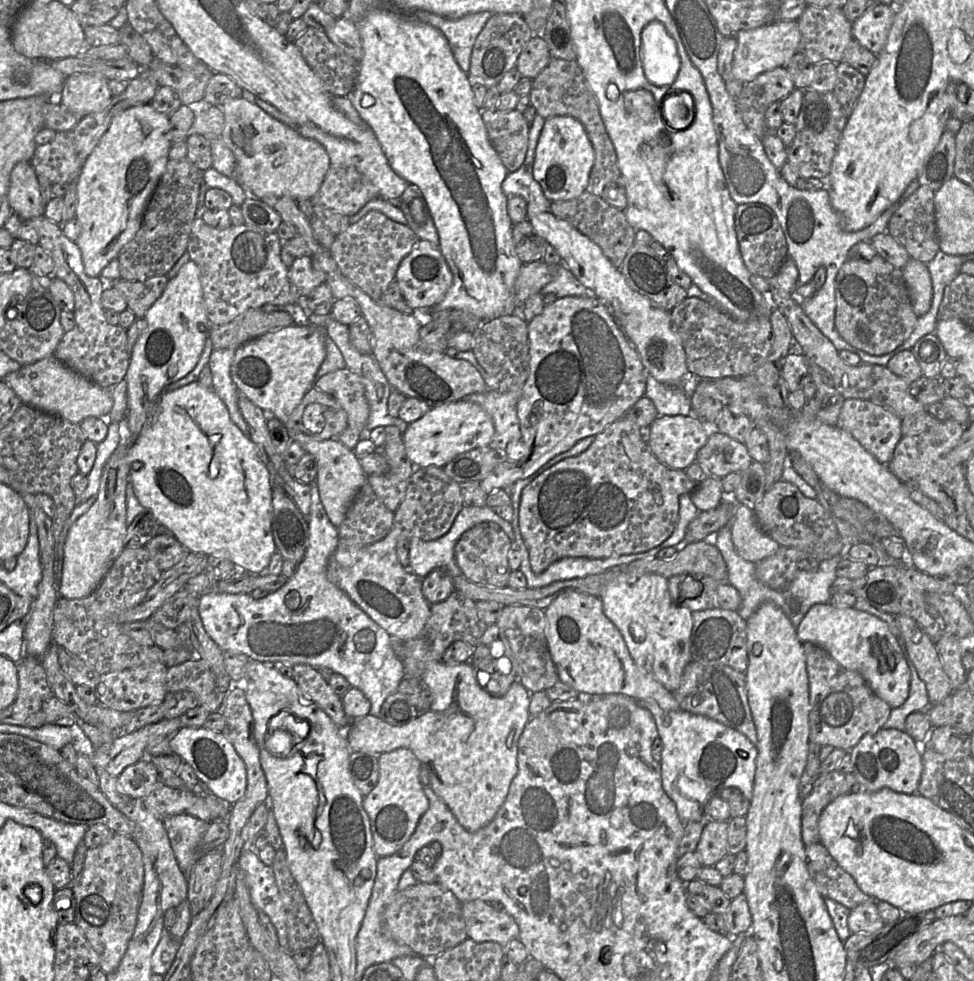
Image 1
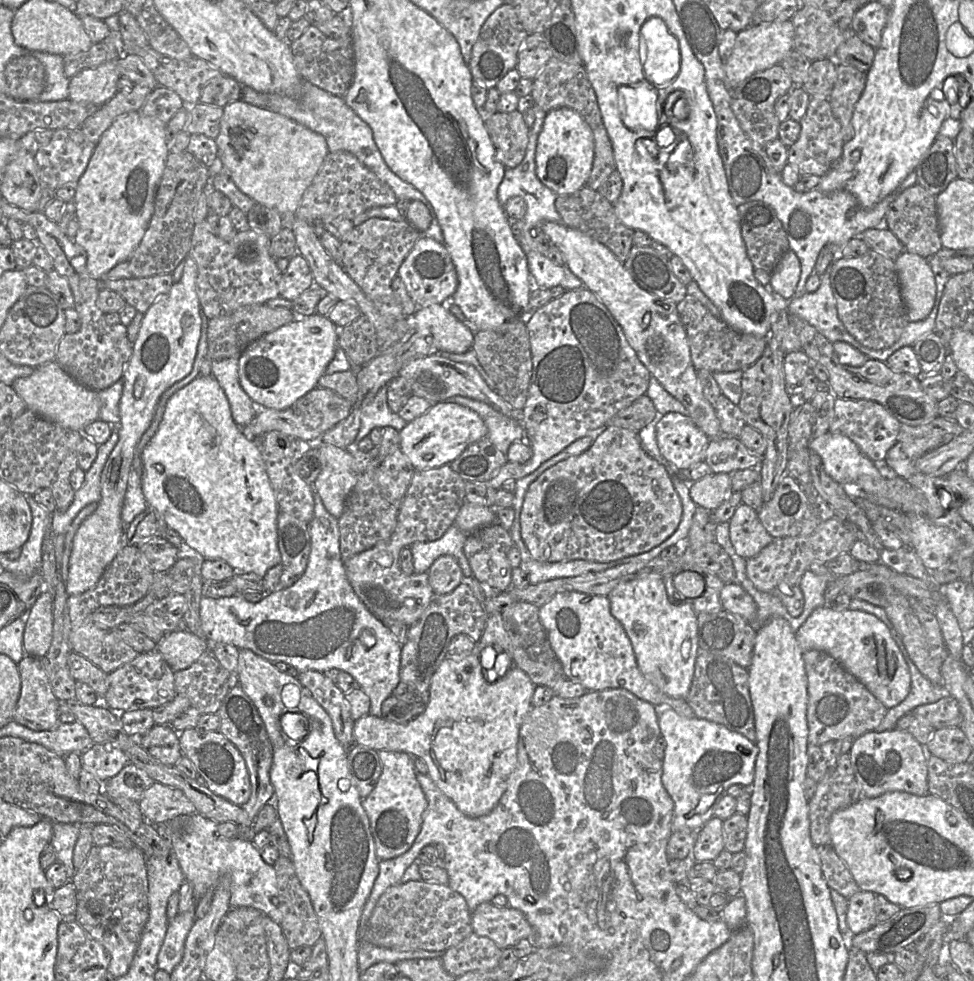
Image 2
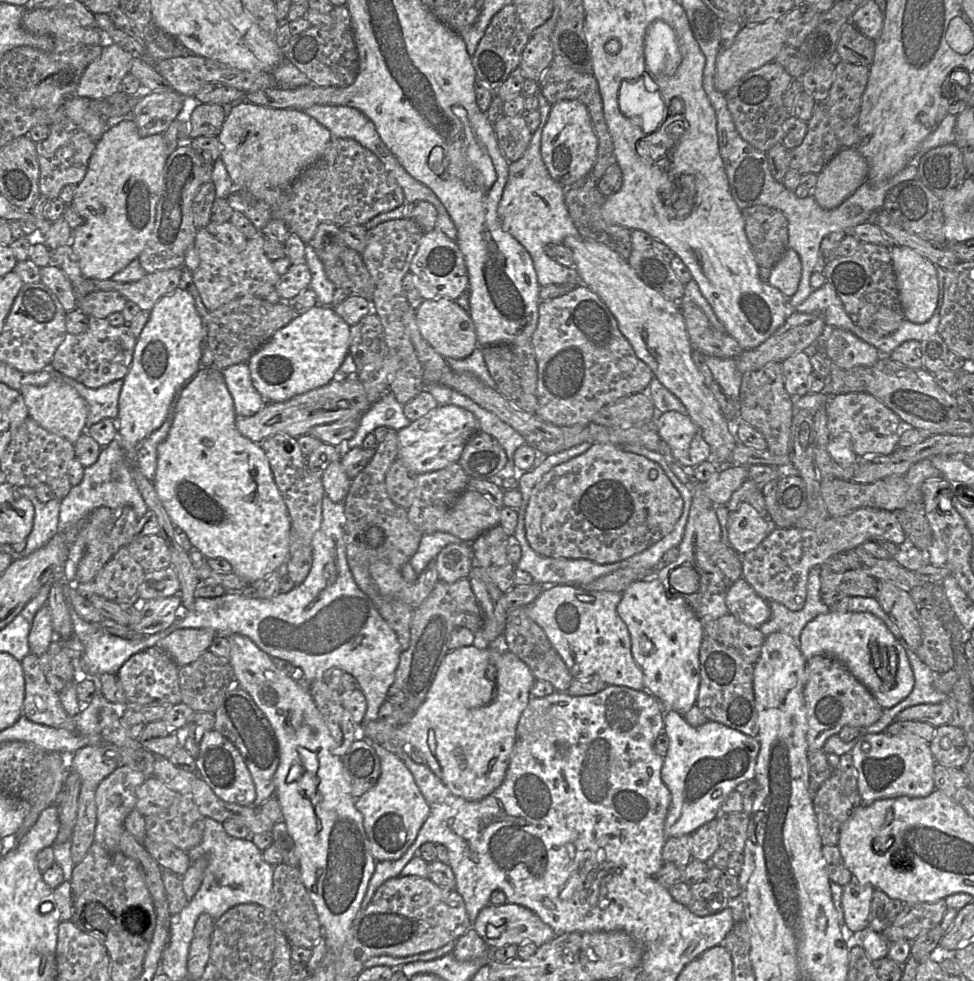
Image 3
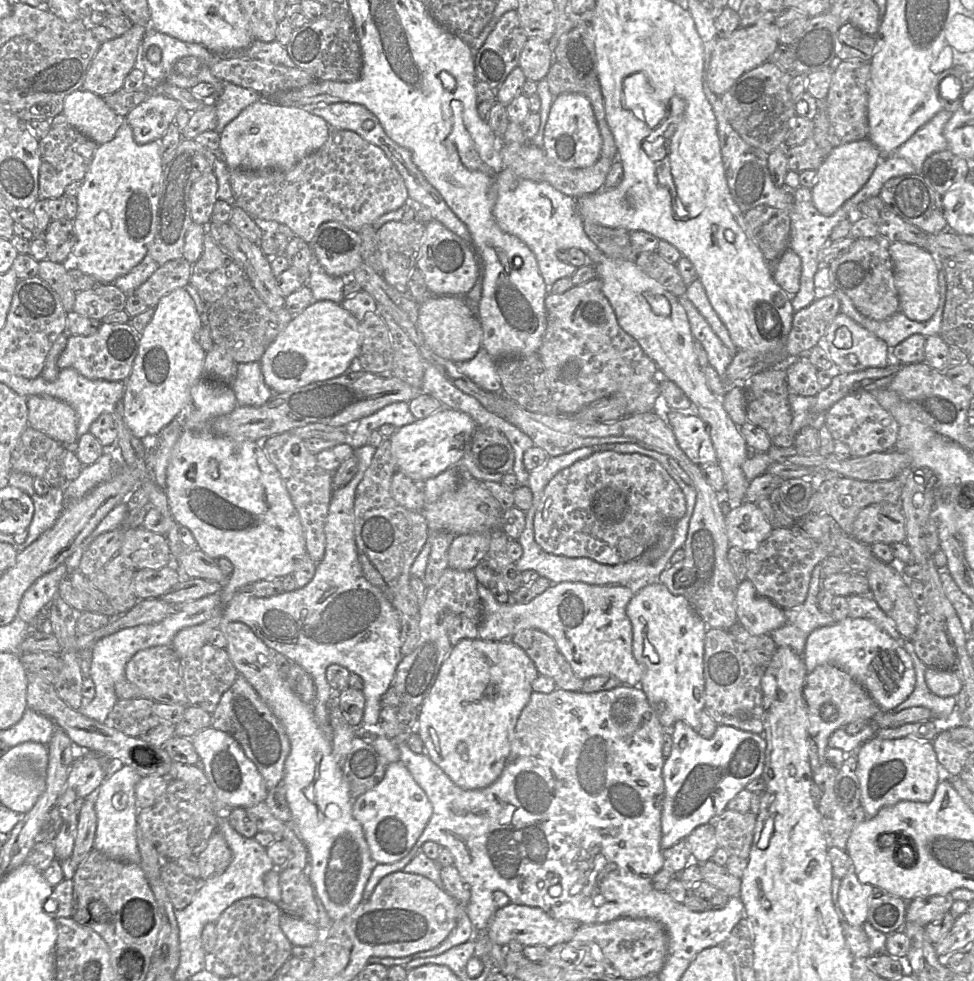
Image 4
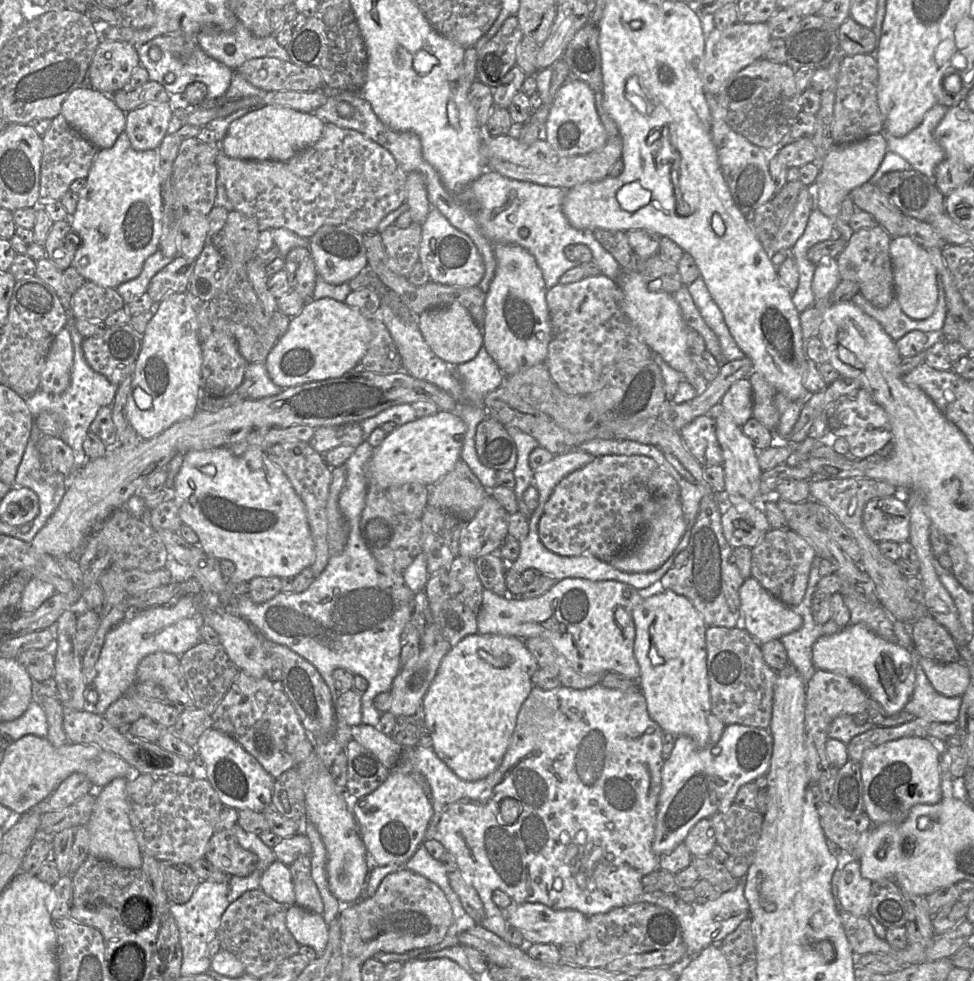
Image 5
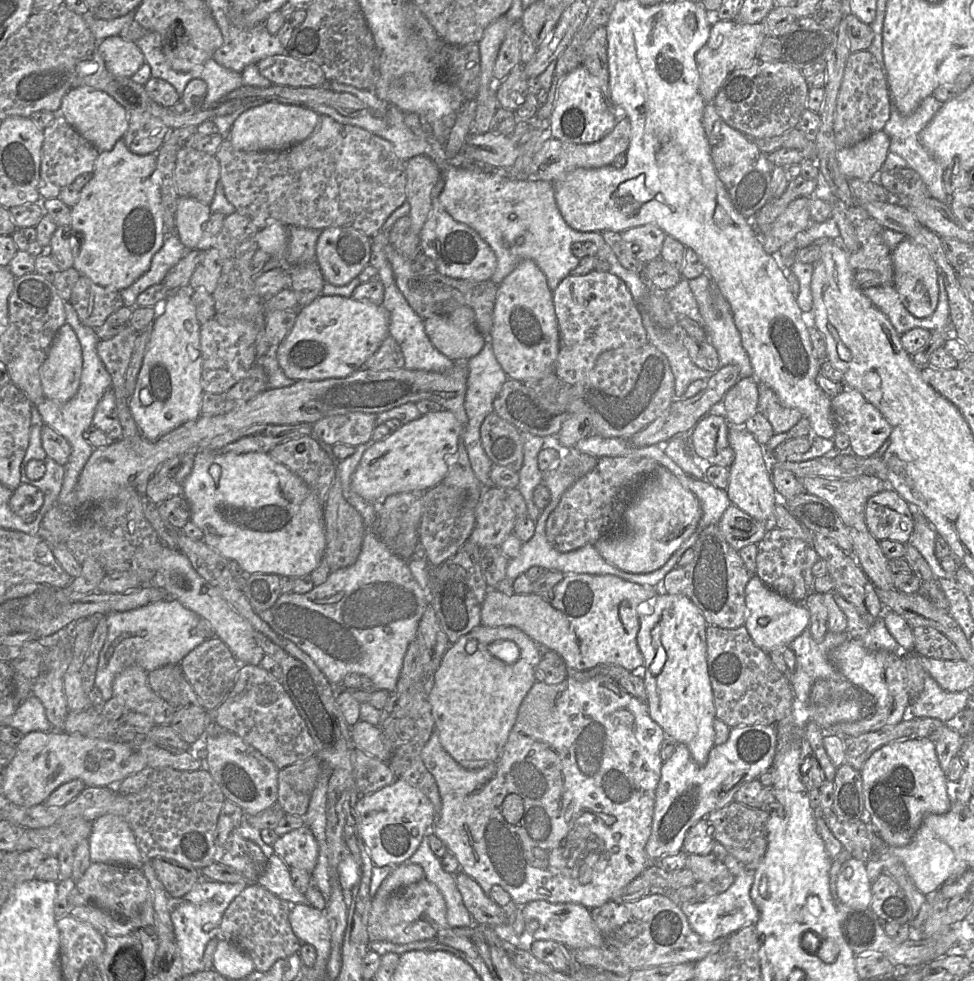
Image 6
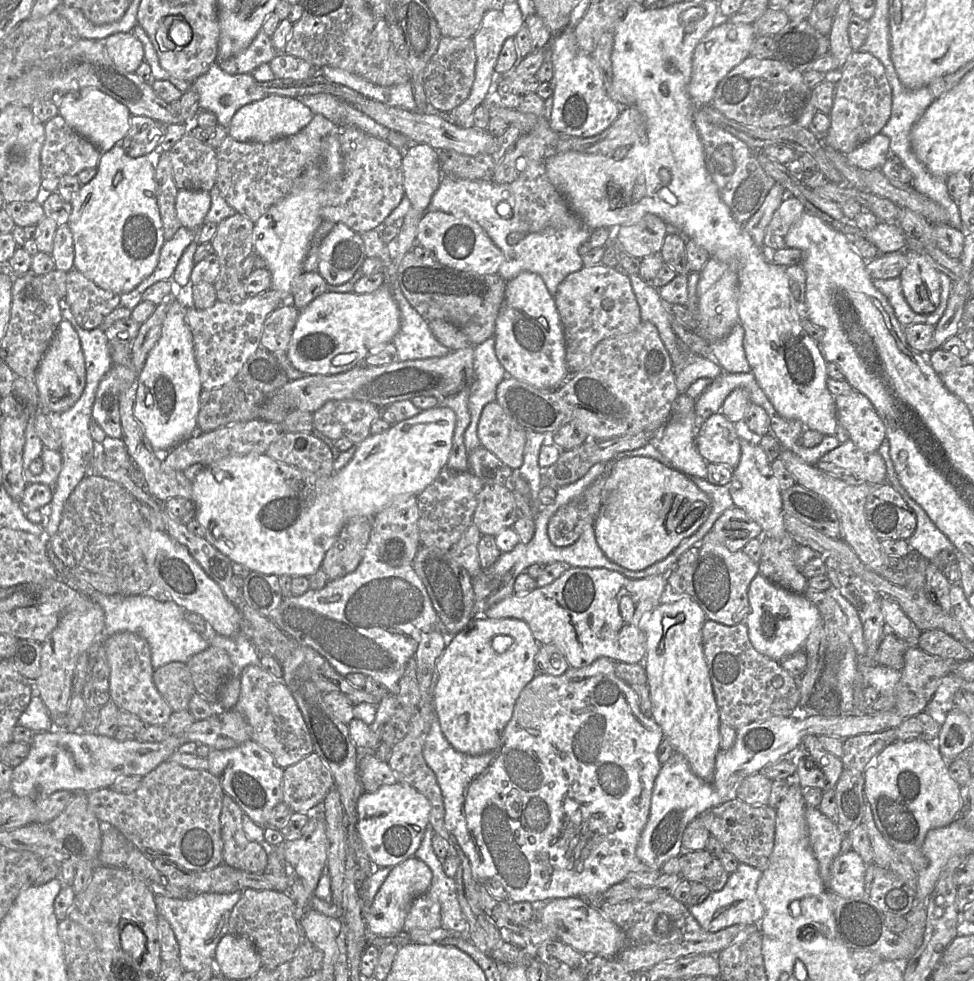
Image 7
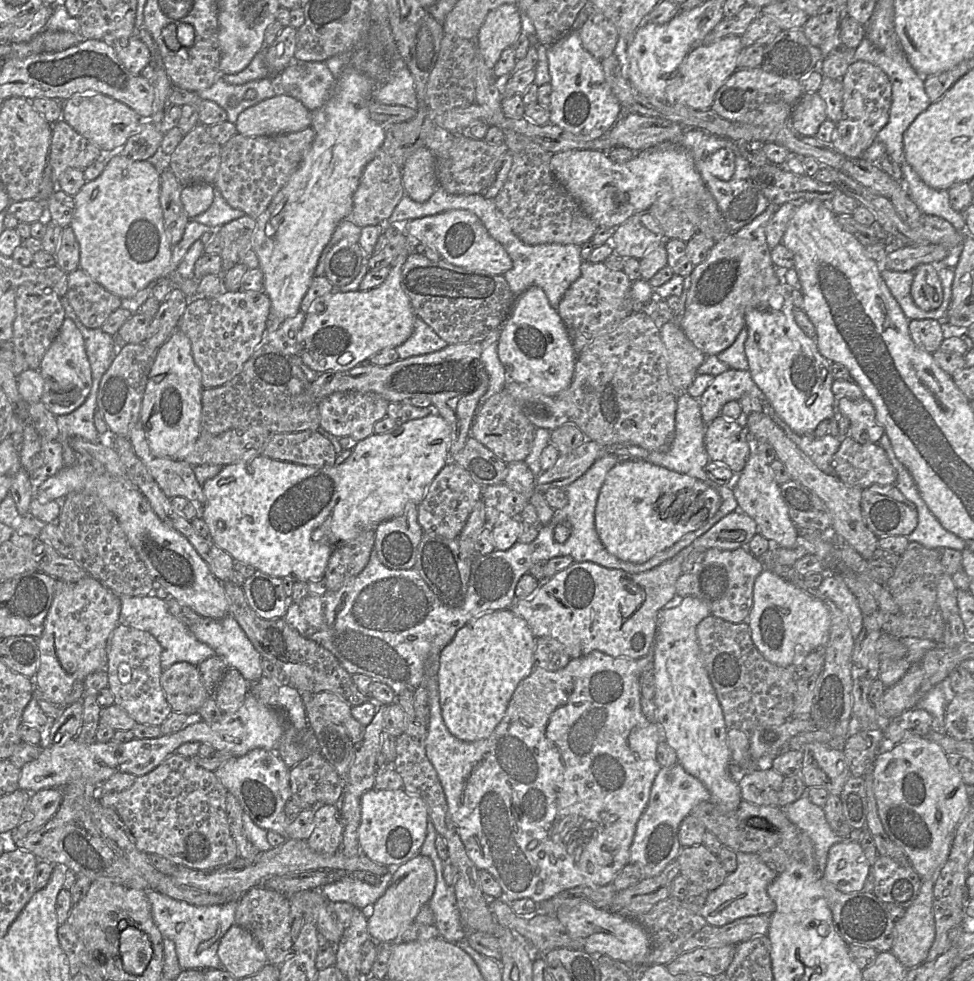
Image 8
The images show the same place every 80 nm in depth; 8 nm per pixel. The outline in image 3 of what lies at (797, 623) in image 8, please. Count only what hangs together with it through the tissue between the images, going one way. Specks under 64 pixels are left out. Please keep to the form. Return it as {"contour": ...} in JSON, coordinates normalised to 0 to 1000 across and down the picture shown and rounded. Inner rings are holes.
{"contour":[[[764,589],[751,595],[745,607],[745,618],[749,626],[773,640],[779,640],[792,628],[789,613],[777,607]]]}

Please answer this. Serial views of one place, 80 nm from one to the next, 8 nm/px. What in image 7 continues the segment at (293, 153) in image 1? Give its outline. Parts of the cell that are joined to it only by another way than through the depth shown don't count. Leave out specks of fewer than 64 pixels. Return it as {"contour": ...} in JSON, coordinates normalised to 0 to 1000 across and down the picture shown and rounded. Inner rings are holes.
{"contour":[[[276,97],[244,112],[237,122],[234,136],[247,145],[277,145],[286,140],[306,136],[319,124],[323,117],[306,100]]]}

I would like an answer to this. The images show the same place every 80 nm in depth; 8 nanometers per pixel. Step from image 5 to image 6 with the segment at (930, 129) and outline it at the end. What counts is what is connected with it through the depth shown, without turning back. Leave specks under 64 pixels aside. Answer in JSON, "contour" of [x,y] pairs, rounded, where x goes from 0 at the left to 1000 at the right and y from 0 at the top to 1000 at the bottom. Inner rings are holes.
{"contour":[[[956,97],[949,100],[935,116],[927,117],[918,105],[915,105],[914,120],[907,130],[907,134],[914,141],[913,154],[925,159],[931,165],[932,170],[939,173],[946,179],[956,201],[967,207],[974,208],[976,200],[970,196],[968,190],[969,171],[944,143],[946,134],[954,126],[967,108],[968,105]]]}

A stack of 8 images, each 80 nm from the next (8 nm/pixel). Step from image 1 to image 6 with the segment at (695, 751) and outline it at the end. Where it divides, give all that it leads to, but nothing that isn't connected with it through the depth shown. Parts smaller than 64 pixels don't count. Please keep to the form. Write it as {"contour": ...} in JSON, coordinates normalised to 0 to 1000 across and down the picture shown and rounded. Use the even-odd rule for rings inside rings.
{"contour":[[[771,739],[751,742],[746,756],[733,760],[723,781],[716,780],[706,762],[696,758],[679,784],[672,807],[668,849],[662,867],[668,880],[701,866],[706,846],[733,826],[752,817],[760,802],[777,794],[795,777],[798,765],[798,745],[793,739]]]}

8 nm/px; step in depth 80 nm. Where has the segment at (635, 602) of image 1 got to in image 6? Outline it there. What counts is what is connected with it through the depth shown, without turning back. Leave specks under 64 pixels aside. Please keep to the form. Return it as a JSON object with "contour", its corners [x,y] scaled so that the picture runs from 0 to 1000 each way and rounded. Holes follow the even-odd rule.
{"contour":[[[675,607],[666,612],[670,625],[657,627],[657,640],[654,656],[661,672],[659,690],[664,704],[664,721],[667,731],[681,743],[684,750],[691,752],[696,758],[703,759],[713,777],[723,781],[733,761],[734,744],[732,736],[735,732],[733,712],[726,678],[726,634],[720,623],[703,607]]]}

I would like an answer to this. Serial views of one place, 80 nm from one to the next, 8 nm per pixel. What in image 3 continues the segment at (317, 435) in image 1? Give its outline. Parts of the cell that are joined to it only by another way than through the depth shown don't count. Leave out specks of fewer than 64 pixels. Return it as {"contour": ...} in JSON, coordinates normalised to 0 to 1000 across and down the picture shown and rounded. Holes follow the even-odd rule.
{"contour":[[[369,386],[341,387],[333,393],[304,403],[295,409],[273,411],[270,416],[260,424],[243,424],[242,435],[249,444],[262,452],[267,452],[271,448],[285,441],[296,442],[306,446],[316,442],[317,438],[324,433],[339,432],[364,423],[372,423],[380,414],[380,409]]]}

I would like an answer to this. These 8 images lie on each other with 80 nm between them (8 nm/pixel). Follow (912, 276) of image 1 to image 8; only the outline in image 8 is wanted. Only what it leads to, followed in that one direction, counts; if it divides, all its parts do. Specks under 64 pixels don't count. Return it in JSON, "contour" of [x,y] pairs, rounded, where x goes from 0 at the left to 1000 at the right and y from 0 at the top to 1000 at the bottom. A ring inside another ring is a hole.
{"contour":[[[945,269],[938,274],[935,302],[938,309],[950,317],[960,316],[966,311],[968,296],[958,269]]]}

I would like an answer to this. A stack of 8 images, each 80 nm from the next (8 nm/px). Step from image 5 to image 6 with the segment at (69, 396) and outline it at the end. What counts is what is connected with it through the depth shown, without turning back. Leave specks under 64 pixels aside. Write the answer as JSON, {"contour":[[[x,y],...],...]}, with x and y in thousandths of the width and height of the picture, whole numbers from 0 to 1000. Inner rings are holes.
{"contour":[[[67,308],[67,327],[76,336],[84,357],[84,380],[79,401],[76,405],[66,411],[60,411],[50,407],[45,407],[38,415],[44,432],[51,434],[63,444],[65,444],[73,455],[73,462],[67,476],[66,489],[60,506],[59,514],[69,514],[75,502],[80,487],[95,462],[95,455],[88,448],[88,440],[94,434],[94,428],[99,414],[109,398],[115,394],[114,383],[108,375],[100,360],[102,345],[97,334],[86,332],[71,308]]]}

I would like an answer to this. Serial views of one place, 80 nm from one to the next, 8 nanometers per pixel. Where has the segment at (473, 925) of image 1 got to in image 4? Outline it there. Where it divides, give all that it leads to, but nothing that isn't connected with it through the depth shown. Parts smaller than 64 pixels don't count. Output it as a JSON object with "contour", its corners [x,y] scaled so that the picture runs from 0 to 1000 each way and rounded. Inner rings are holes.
{"contour":[[[524,919],[509,928],[498,952],[505,961],[514,964],[521,963],[524,959],[531,959],[538,965],[556,963],[566,966],[571,962],[585,959],[597,943],[586,937],[569,937],[552,925],[531,923]]]}

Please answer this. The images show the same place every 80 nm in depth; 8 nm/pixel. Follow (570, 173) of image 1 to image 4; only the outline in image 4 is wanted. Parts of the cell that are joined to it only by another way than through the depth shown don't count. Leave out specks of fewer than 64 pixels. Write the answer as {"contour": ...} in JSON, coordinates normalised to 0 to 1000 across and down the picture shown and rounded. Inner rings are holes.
{"contour":[[[577,95],[569,100],[559,130],[557,153],[569,166],[584,172],[608,169],[617,159],[618,141],[605,101],[595,95]]]}

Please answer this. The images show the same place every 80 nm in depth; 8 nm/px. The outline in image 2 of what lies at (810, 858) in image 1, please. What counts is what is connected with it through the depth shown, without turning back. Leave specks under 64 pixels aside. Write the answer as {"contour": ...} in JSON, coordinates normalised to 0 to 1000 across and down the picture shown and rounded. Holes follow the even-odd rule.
{"contour":[[[842,861],[838,863],[843,878],[845,894],[852,906],[872,916],[883,906],[868,879],[860,873],[855,862]]]}

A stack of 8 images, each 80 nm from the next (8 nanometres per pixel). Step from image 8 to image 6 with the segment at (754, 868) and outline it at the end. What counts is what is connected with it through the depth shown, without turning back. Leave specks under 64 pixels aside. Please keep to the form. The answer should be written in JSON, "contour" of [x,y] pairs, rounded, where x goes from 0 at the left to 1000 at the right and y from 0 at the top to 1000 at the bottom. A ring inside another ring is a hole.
{"contour":[[[765,886],[755,894],[754,900],[742,910],[725,919],[699,920],[698,925],[705,934],[709,946],[724,959],[730,960],[746,956],[768,943],[775,943],[779,937],[779,928],[773,919],[770,908],[775,895],[775,887]]]}

